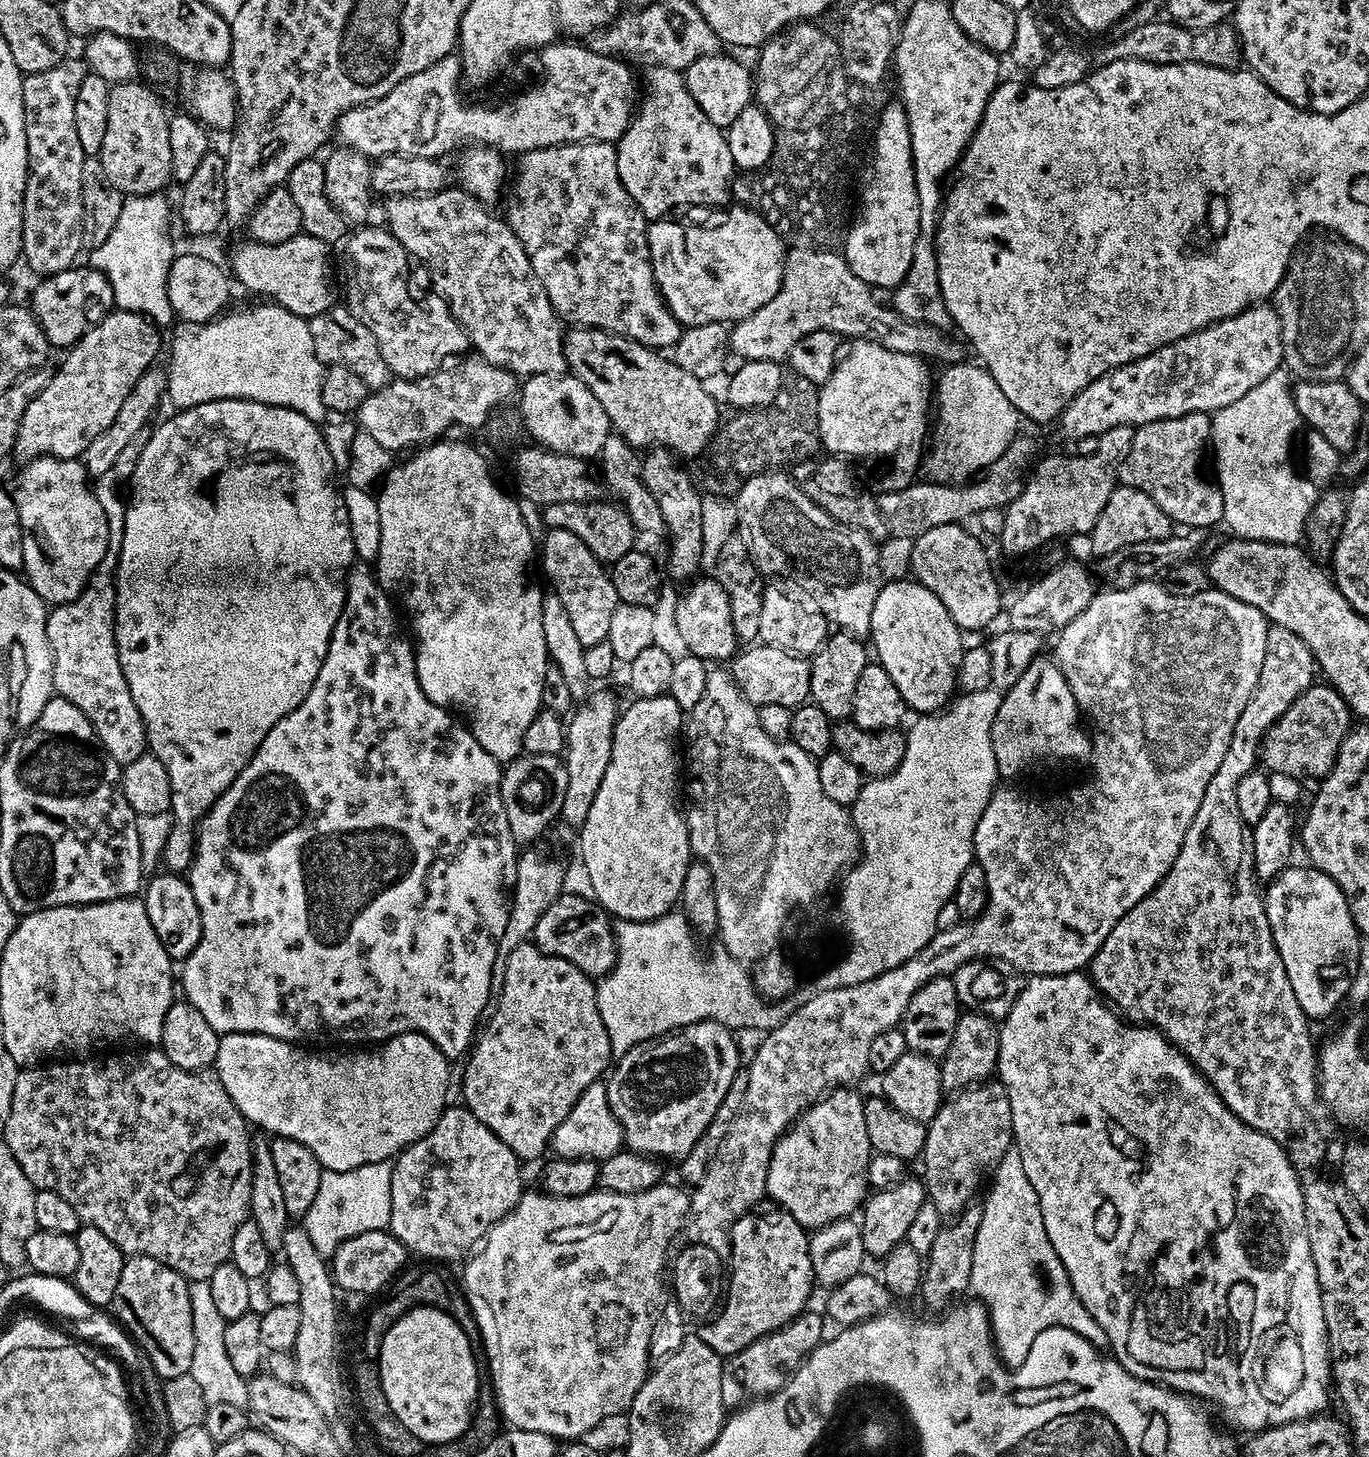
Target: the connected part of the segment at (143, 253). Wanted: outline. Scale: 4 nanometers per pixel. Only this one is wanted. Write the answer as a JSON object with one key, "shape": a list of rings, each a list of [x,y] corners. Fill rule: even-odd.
{"shape":[[[161,193],[127,196],[110,237],[91,251],[89,263],[106,274],[112,299],[121,311],[146,316],[157,327],[169,327],[176,318],[168,294],[168,274],[176,250],[164,234],[168,230],[168,204]]]}

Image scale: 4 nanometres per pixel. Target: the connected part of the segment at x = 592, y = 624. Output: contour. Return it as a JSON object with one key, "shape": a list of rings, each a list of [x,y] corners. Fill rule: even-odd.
{"shape":[[[549,528],[543,534],[545,535],[544,572],[552,583],[551,591],[562,600],[578,640],[585,649],[607,640],[610,634],[610,617],[614,614],[617,604],[620,603],[609,569],[590,550],[586,550],[585,544],[575,534],[570,534],[570,530]]]}

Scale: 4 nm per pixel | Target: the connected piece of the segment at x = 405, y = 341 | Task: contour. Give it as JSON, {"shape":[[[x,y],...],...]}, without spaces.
{"shape":[[[361,227],[346,240],[346,307],[354,314],[354,318],[358,318],[358,322],[362,322],[362,326],[366,326],[366,330],[374,334],[389,373],[401,379],[416,379],[435,372],[444,358],[454,358],[465,353],[469,347],[468,336],[453,318],[448,301],[439,293],[430,292],[426,298],[426,307],[412,296],[406,280],[410,260],[405,248],[385,227],[372,227]]]}

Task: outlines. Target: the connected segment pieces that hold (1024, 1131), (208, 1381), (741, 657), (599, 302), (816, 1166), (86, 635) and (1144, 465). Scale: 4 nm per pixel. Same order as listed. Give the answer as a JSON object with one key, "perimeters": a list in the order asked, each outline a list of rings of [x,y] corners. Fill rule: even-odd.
{"perimeters":[[[[1077,970],[1077,971],[1075,971],[1075,972],[1063,972],[1063,973],[1062,973],[1062,974],[1061,974],[1061,975],[1060,975],[1060,976],[1034,976],[1034,977],[1031,977],[1031,979],[1029,979],[1029,980],[1028,980],[1028,981],[1027,981],[1027,983],[1025,983],[1025,986],[1024,986],[1024,989],[1022,989],[1022,990],[1021,990],[1021,992],[1020,992],[1020,996],[1019,996],[1019,998],[1017,998],[1017,1000],[1016,1000],[1016,1001],[1015,1001],[1015,1002],[1014,1002],[1014,1010],[1010,1010],[1010,1014],[1009,1014],[1009,1015],[1008,1015],[1008,1016],[1006,1016],[1006,1017],[1004,1017],[1004,1019],[1003,1019],[1003,1021],[1002,1021],[1002,1023],[1001,1023],[1001,1024],[1000,1024],[1000,1062],[999,1062],[999,1065],[998,1065],[998,1080],[999,1080],[999,1083],[1001,1083],[1001,1084],[1003,1084],[1003,1085],[1004,1085],[1004,1087],[1005,1087],[1005,1088],[1007,1088],[1007,1090],[1008,1090],[1008,1097],[1009,1097],[1009,1098],[1010,1098],[1010,1110],[1011,1110],[1011,1111],[1012,1111],[1012,1134],[1013,1134],[1013,1137],[1014,1137],[1014,1146],[1015,1146],[1015,1147],[1016,1147],[1016,1148],[1017,1148],[1017,1150],[1019,1150],[1019,1151],[1020,1151],[1020,1153],[1021,1153],[1021,1154],[1022,1154],[1022,1167],[1024,1167],[1024,1169],[1026,1169],[1026,1178],[1030,1178],[1030,1186],[1034,1186],[1034,1190],[1035,1190],[1035,1191],[1036,1191],[1036,1192],[1037,1192],[1037,1194],[1038,1194],[1038,1195],[1039,1195],[1039,1196],[1040,1196],[1040,1205],[1041,1205],[1041,1206],[1042,1206],[1042,1222],[1043,1222],[1043,1223],[1044,1223],[1044,1225],[1045,1225],[1045,1226],[1046,1226],[1046,1234],[1047,1234],[1047,1235],[1048,1235],[1048,1237],[1049,1237],[1049,1238],[1050,1238],[1050,1242],[1051,1242],[1051,1243],[1052,1243],[1052,1245],[1053,1245],[1053,1246],[1054,1246],[1054,1250],[1055,1250],[1055,1251],[1056,1251],[1056,1253],[1057,1253],[1057,1254],[1058,1254],[1058,1258],[1062,1258],[1062,1266],[1066,1266],[1066,1274],[1067,1274],[1067,1275],[1068,1275],[1068,1277],[1069,1277],[1069,1278],[1070,1278],[1070,1282],[1071,1282],[1071,1283],[1072,1283],[1072,1289],[1073,1289],[1073,1290],[1074,1290],[1074,1294],[1075,1294],[1075,1295],[1076,1295],[1076,1296],[1077,1296],[1077,1298],[1079,1298],[1079,1299],[1080,1299],[1080,1301],[1081,1301],[1081,1302],[1082,1302],[1082,1306],[1086,1306],[1086,1310],[1087,1310],[1087,1311],[1088,1311],[1088,1313],[1089,1313],[1089,1314],[1090,1314],[1090,1318],[1094,1318],[1094,1322],[1098,1322],[1098,1326],[1102,1326],[1102,1330],[1106,1330],[1106,1338],[1107,1338],[1107,1339],[1108,1339],[1108,1348],[1109,1348],[1109,1349],[1110,1349],[1110,1352],[1111,1352],[1111,1355],[1112,1355],[1112,1356],[1113,1356],[1113,1357],[1114,1357],[1114,1359],[1115,1359],[1115,1360],[1116,1360],[1116,1361],[1118,1361],[1118,1363],[1119,1363],[1119,1364],[1121,1364],[1121,1366],[1123,1366],[1123,1368],[1124,1368],[1124,1369],[1126,1369],[1126,1371],[1127,1371],[1127,1372],[1129,1372],[1129,1373],[1130,1373],[1130,1374],[1134,1374],[1134,1375],[1135,1375],[1135,1376],[1139,1376],[1139,1377],[1140,1377],[1140,1379],[1142,1379],[1142,1380],[1151,1380],[1151,1381],[1153,1381],[1153,1382],[1155,1382],[1155,1383],[1157,1383],[1157,1384],[1159,1384],[1159,1385],[1161,1385],[1161,1386],[1163,1386],[1163,1387],[1165,1387],[1165,1388],[1167,1388],[1167,1389],[1169,1389],[1169,1390],[1171,1390],[1171,1391],[1173,1391],[1173,1392],[1175,1392],[1175,1393],[1177,1393],[1177,1394],[1187,1394],[1187,1395],[1188,1395],[1188,1396],[1189,1396],[1189,1397],[1192,1397],[1192,1398],[1195,1398],[1195,1399],[1196,1399],[1196,1400],[1197,1400],[1197,1401],[1200,1401],[1200,1400],[1209,1400],[1209,1402],[1210,1402],[1210,1403],[1212,1403],[1212,1404],[1217,1404],[1217,1406],[1218,1406],[1218,1407],[1220,1407],[1220,1408],[1221,1408],[1221,1410],[1222,1410],[1222,1411],[1224,1411],[1224,1416],[1225,1416],[1225,1418],[1226,1418],[1226,1419],[1228,1419],[1228,1420],[1229,1420],[1229,1422],[1230,1422],[1230,1423],[1232,1423],[1232,1424],[1233,1424],[1233,1426],[1234,1426],[1234,1427],[1236,1427],[1236,1428],[1245,1428],[1245,1430],[1246,1430],[1246,1431],[1245,1431],[1245,1433],[1248,1433],[1248,1434],[1255,1434],[1255,1433],[1257,1433],[1257,1432],[1259,1432],[1259,1431],[1260,1431],[1260,1429],[1261,1429],[1261,1428],[1274,1428],[1274,1427],[1277,1427],[1277,1426],[1279,1426],[1279,1425],[1281,1425],[1281,1424],[1289,1424],[1289,1423],[1290,1423],[1290,1422],[1294,1422],[1294,1421],[1295,1421],[1295,1420],[1306,1420],[1306,1419],[1309,1419],[1309,1418],[1311,1418],[1311,1417],[1313,1417],[1313,1416],[1315,1416],[1315,1415],[1317,1415],[1317,1414],[1320,1414],[1320,1413],[1323,1413],[1323,1412],[1324,1412],[1324,1411],[1325,1411],[1325,1409],[1327,1409],[1327,1408],[1324,1408],[1324,1407],[1326,1407],[1326,1406],[1327,1406],[1327,1404],[1328,1404],[1328,1392],[1329,1392],[1329,1396],[1330,1396],[1330,1361],[1329,1361],[1329,1358],[1328,1358],[1328,1331],[1327,1331],[1327,1330],[1326,1330],[1326,1322],[1325,1322],[1325,1321],[1324,1321],[1324,1315],[1323,1315],[1323,1314],[1322,1314],[1322,1298],[1321,1298],[1321,1297],[1320,1297],[1320,1287],[1319,1287],[1319,1286],[1318,1286],[1318,1274],[1317,1274],[1317,1273],[1316,1273],[1316,1267],[1315,1267],[1315,1266],[1314,1266],[1314,1258],[1313,1258],[1313,1257],[1312,1257],[1312,1255],[1311,1255],[1311,1254],[1310,1254],[1310,1238],[1309,1238],[1309,1237],[1308,1237],[1308,1235],[1307,1235],[1307,1234],[1306,1234],[1306,1214],[1305,1214],[1305,1213],[1304,1213],[1304,1190],[1303,1190],[1303,1187],[1302,1187],[1302,1180],[1301,1180],[1301,1177],[1300,1177],[1300,1176],[1299,1176],[1299,1175],[1298,1175],[1298,1173],[1297,1173],[1297,1171],[1296,1171],[1296,1169],[1295,1169],[1295,1168],[1293,1168],[1293,1167],[1292,1167],[1292,1163],[1291,1163],[1291,1162],[1290,1162],[1290,1161],[1289,1161],[1289,1160],[1288,1160],[1288,1153],[1287,1153],[1287,1152],[1285,1152],[1285,1151],[1284,1151],[1284,1149],[1283,1149],[1283,1148],[1281,1148],[1281,1147],[1280,1147],[1280,1144],[1279,1144],[1279,1143],[1278,1143],[1278,1142],[1274,1142],[1274,1138],[1270,1138],[1270,1137],[1269,1137],[1269,1136],[1267,1136],[1267,1134],[1265,1134],[1265,1132],[1259,1132],[1259,1131],[1258,1131],[1258,1130],[1254,1130],[1254,1129],[1253,1129],[1253,1128],[1251,1128],[1251,1127],[1250,1127],[1250,1126],[1246,1126],[1246,1125],[1245,1125],[1245,1124],[1244,1124],[1244,1123],[1242,1123],[1242,1121],[1241,1121],[1241,1120],[1239,1120],[1239,1118],[1238,1118],[1238,1117],[1237,1117],[1237,1116],[1235,1116],[1235,1114],[1233,1114],[1233,1112],[1232,1112],[1232,1111],[1230,1111],[1230,1109],[1228,1109],[1228,1108],[1227,1108],[1227,1107],[1226,1107],[1226,1106],[1225,1106],[1225,1104],[1224,1104],[1224,1103],[1223,1103],[1223,1102],[1222,1102],[1222,1101],[1220,1101],[1220,1095],[1218,1095],[1218,1094],[1217,1094],[1217,1092],[1215,1092],[1215,1091],[1214,1091],[1214,1090],[1213,1090],[1213,1089],[1212,1089],[1212,1085],[1211,1085],[1211,1084],[1209,1084],[1209,1083],[1208,1083],[1208,1081],[1207,1081],[1207,1080],[1205,1080],[1205,1079],[1204,1079],[1204,1077],[1203,1077],[1203,1076],[1201,1076],[1201,1075],[1200,1075],[1200,1073],[1199,1073],[1199,1072],[1197,1072],[1197,1071],[1196,1071],[1196,1069],[1195,1069],[1195,1068],[1193,1068],[1193,1066],[1192,1066],[1192,1064],[1191,1064],[1191,1063],[1190,1063],[1190,1062],[1189,1062],[1189,1061],[1188,1061],[1188,1060],[1187,1060],[1187,1058],[1185,1058],[1185,1056],[1184,1056],[1184,1055],[1182,1055],[1182,1054],[1181,1054],[1181,1053],[1180,1053],[1180,1050],[1179,1050],[1179,1048],[1177,1048],[1177,1047],[1176,1047],[1176,1045],[1175,1045],[1175,1044],[1169,1044],[1169,1043],[1168,1043],[1168,1041],[1167,1041],[1167,1040],[1165,1040],[1165,1039],[1164,1039],[1164,1036],[1163,1036],[1163,1034],[1162,1034],[1162,1033],[1161,1033],[1161,1032],[1157,1032],[1157,1031],[1156,1031],[1156,1029],[1155,1029],[1155,1028],[1153,1028],[1153,1027],[1151,1027],[1151,1026],[1129,1026],[1129,1025],[1128,1025],[1128,1024],[1127,1024],[1127,1023],[1125,1023],[1125,1021],[1124,1021],[1124,1020],[1123,1020],[1123,1019],[1121,1019],[1121,1017],[1120,1017],[1120,1016],[1119,1016],[1119,1015],[1117,1015],[1117,1013],[1116,1013],[1116,1012],[1115,1012],[1115,1011],[1113,1011],[1113,1009],[1112,1009],[1112,1008],[1111,1008],[1111,1007],[1109,1007],[1109,1005],[1108,1005],[1108,1004],[1107,1004],[1107,1003],[1105,1003],[1105,1001],[1104,1001],[1104,1000],[1103,1000],[1103,999],[1101,999],[1101,997],[1100,997],[1100,996],[1099,996],[1099,995],[1098,995],[1098,993],[1097,993],[1097,991],[1096,991],[1096,989],[1095,989],[1095,987],[1094,987],[1094,985],[1093,985],[1093,983],[1092,983],[1092,981],[1091,981],[1091,979],[1089,979],[1089,977],[1088,977],[1088,976],[1087,976],[1087,975],[1085,975],[1085,973],[1084,973],[1084,972],[1083,972],[1083,971],[1080,971],[1080,970]]],[[[193,1280],[188,1285],[190,1294],[190,1318],[194,1318],[194,1358],[192,1359],[191,1376],[202,1386],[202,1394],[206,1394],[209,1404],[226,1402],[242,1409],[249,1407],[249,1381],[234,1370],[229,1356],[226,1354],[226,1321],[218,1314],[214,1297],[206,1280]]],[[[757,643],[755,646],[748,646],[743,650],[737,651],[730,660],[730,675],[732,683],[736,689],[743,694],[747,700],[754,705],[766,706],[786,706],[790,709],[797,709],[801,704],[809,699],[810,690],[810,670],[811,663],[805,657],[796,655],[795,652],[788,652],[784,648],[778,648],[775,644]]],[[[615,143],[562,144],[558,148],[524,152],[521,157],[516,197],[506,215],[506,223],[524,243],[530,266],[534,274],[538,274],[557,316],[565,325],[601,328],[627,340],[637,340],[648,348],[671,349],[678,342],[682,325],[674,318],[656,286],[647,257],[646,217],[634,198],[630,198],[626,186],[622,186],[622,178],[618,178]]],[[[841,1086],[836,1089],[835,1092],[829,1092],[823,1100],[813,1104],[795,1124],[792,1125],[791,1129],[784,1133],[783,1136],[777,1140],[775,1147],[772,1148],[772,1157],[768,1163],[768,1190],[767,1195],[771,1197],[773,1201],[779,1207],[784,1208],[789,1214],[798,1221],[799,1224],[805,1230],[815,1230],[817,1228],[824,1227],[825,1224],[832,1224],[835,1220],[842,1220],[853,1215],[852,1211],[859,1209],[863,1205],[866,1197],[870,1192],[870,1185],[868,1183],[868,1161],[873,1155],[872,1147],[870,1146],[870,1138],[866,1138],[866,1121],[864,1110],[864,1100],[862,1096],[856,1093],[848,1086]]],[[[144,427],[134,434],[134,439],[118,453],[117,460],[106,470],[106,474],[95,477],[94,491],[98,498],[98,506],[106,514],[106,530],[108,531],[108,541],[106,542],[106,554],[102,554],[102,562],[98,562],[92,577],[86,581],[84,588],[74,598],[65,604],[55,605],[49,611],[48,625],[46,634],[50,642],[52,651],[52,687],[55,695],[66,698],[78,706],[90,718],[102,746],[114,758],[118,765],[125,766],[139,756],[143,755],[148,748],[148,735],[144,729],[144,719],[130,694],[130,686],[122,674],[122,666],[118,658],[118,646],[116,645],[116,578],[115,574],[120,565],[120,555],[122,554],[122,534],[126,530],[126,510],[128,505],[125,497],[120,497],[120,487],[127,485],[132,479],[134,470],[138,466],[138,458],[142,458],[142,450],[146,450],[146,442],[150,442],[152,437],[152,428]]],[[[1188,410],[1182,418],[1139,425],[1130,454],[1120,465],[1119,483],[1150,494],[1177,525],[1211,529],[1212,524],[1219,525],[1224,518],[1222,490],[1210,463],[1211,442],[1212,416],[1204,410]]]]}

